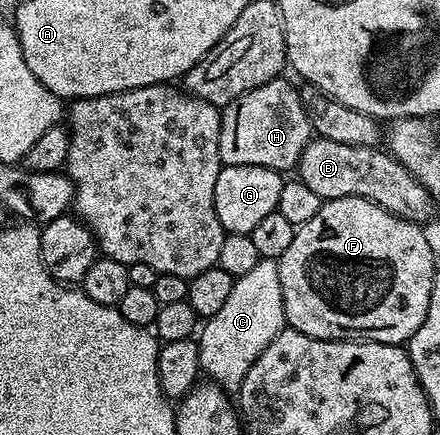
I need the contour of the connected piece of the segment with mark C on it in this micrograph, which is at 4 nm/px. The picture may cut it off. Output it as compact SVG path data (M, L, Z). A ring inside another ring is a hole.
M263 258L259 264L255 264L255 268L251 268L251 272L233 280L231 293L223 303L223 308L219 308L219 312L215 312L215 316L204 319L197 342L202 375L208 381L216 382L226 392L240 391L251 364L255 364L255 360L259 360L259 356L263 356L263 348L267 348L267 344L271 344L271 340L275 340L275 336L279 336L279 332L286 329L286 326L283 288L279 284L277 262L271 258Z

